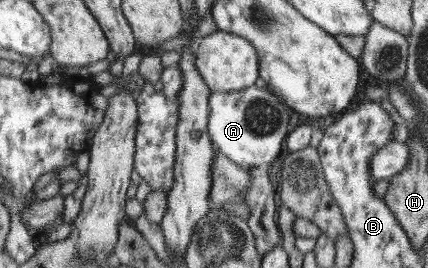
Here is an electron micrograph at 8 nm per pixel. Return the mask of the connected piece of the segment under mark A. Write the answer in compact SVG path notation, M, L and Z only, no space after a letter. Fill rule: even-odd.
M247 87L241 91L210 95L209 135L214 147L239 167L267 168L281 152L289 125L289 107L267 88Z

